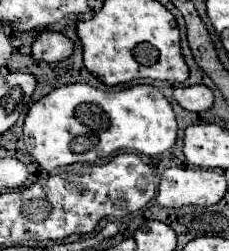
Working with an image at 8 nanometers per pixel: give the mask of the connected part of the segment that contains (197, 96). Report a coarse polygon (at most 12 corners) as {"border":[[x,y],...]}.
{"border":[[205,85],[177,87],[173,99],[187,111],[207,111],[213,93]]}

